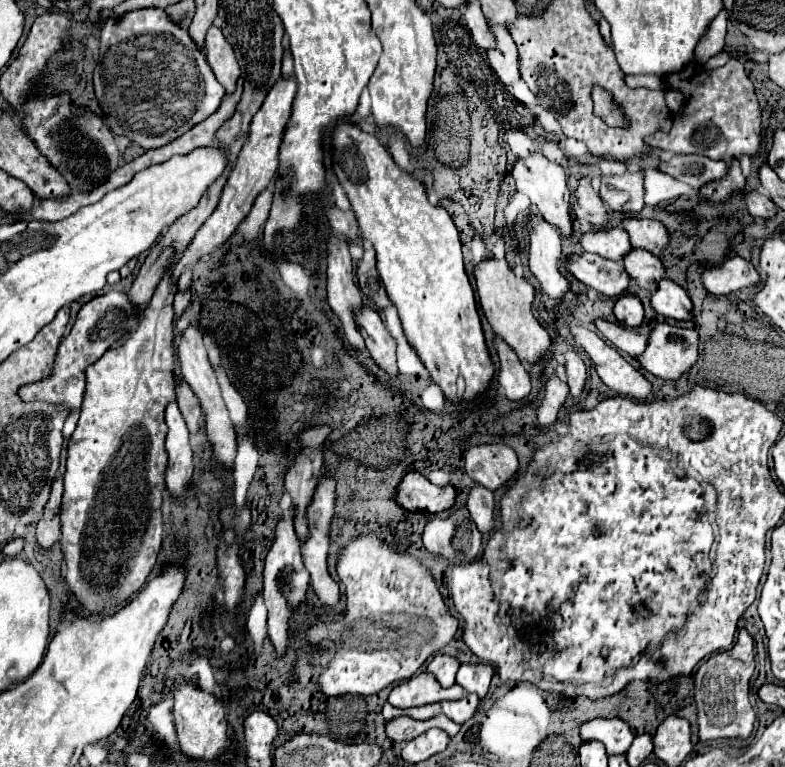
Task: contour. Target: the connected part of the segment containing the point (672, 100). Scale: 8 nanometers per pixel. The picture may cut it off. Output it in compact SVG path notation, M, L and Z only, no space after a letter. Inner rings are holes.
M667 91L665 93L665 102L671 112L677 111L683 104L684 97L678 91Z

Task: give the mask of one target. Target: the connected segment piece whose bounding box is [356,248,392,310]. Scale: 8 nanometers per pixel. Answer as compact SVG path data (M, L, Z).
M372 248L364 250L364 256L358 262L356 276L358 276L358 286L360 286L366 300L370 300L378 310L386 310L388 306L392 306L392 302L390 302L390 298L382 286L382 280L378 276L376 252Z

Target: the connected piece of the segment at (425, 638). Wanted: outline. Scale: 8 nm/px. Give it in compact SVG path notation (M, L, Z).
M362 536L352 540L344 554L338 560L338 576L346 586L346 620L332 624L318 624L308 630L308 640L324 646L326 642L336 644L336 656L328 664L328 668L320 674L320 686L326 696L344 696L344 694L378 694L390 684L400 684L410 680L418 668L438 650L442 650L448 642L454 640L458 632L458 620L448 614L444 602L426 600L424 584L434 584L434 578L426 566L422 566L412 556L402 556L394 552L394 548L380 542L376 536Z

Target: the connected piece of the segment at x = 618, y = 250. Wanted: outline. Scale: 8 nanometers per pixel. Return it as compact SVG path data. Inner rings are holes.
M622 228L584 232L580 244L586 252L592 252L592 254L598 254L602 258L614 260L618 264L624 264L626 254L630 254L634 250L626 230L622 230Z

